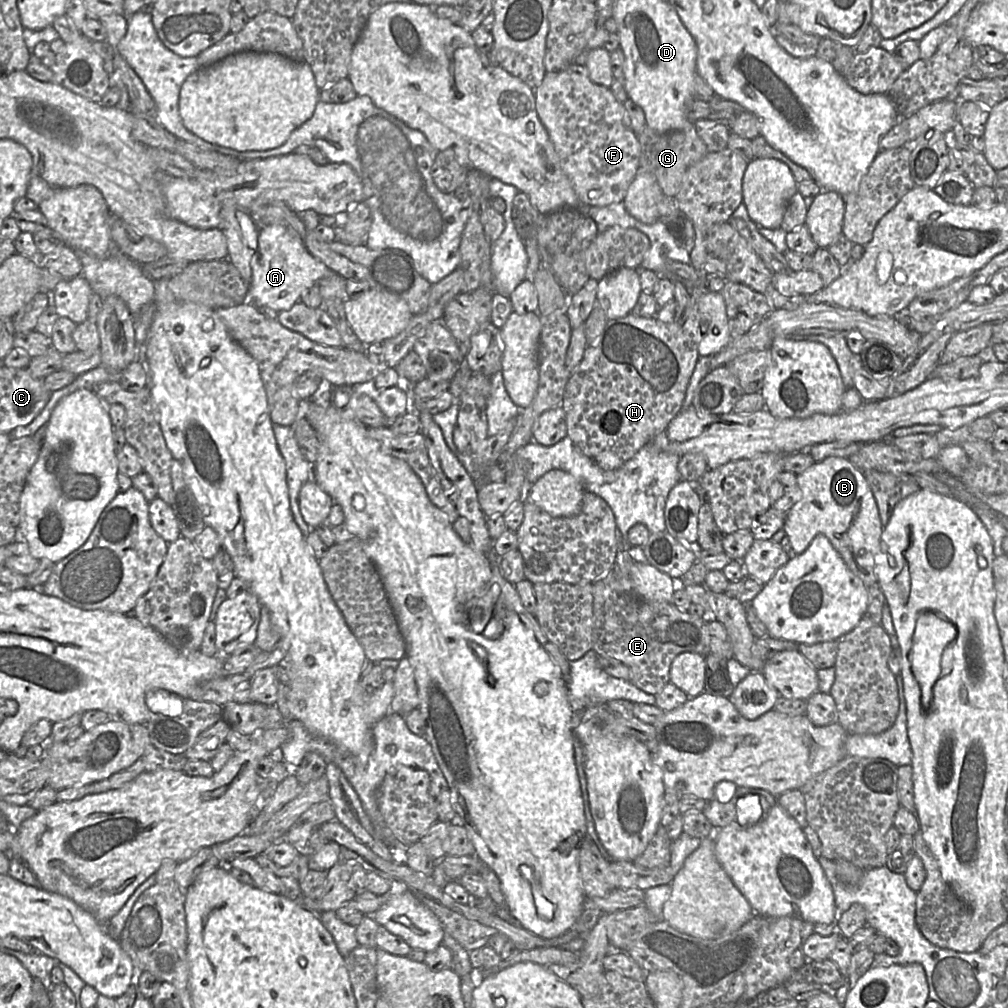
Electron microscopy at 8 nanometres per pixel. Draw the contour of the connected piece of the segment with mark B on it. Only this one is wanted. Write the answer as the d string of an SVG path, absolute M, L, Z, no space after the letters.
M830 456L797 475L801 499L786 514L784 530L796 554L803 553L817 534L824 534L849 569L869 587L875 583L875 558L880 553L883 526L867 479L849 459Z

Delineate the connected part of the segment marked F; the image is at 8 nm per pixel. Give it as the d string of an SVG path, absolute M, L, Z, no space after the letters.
M575 63L561 71L546 72L542 83L534 92L538 117L546 128L561 167L582 205L604 207L623 202L640 169L640 144L637 135L628 125L623 103L613 96L610 88L593 83L585 65Z

